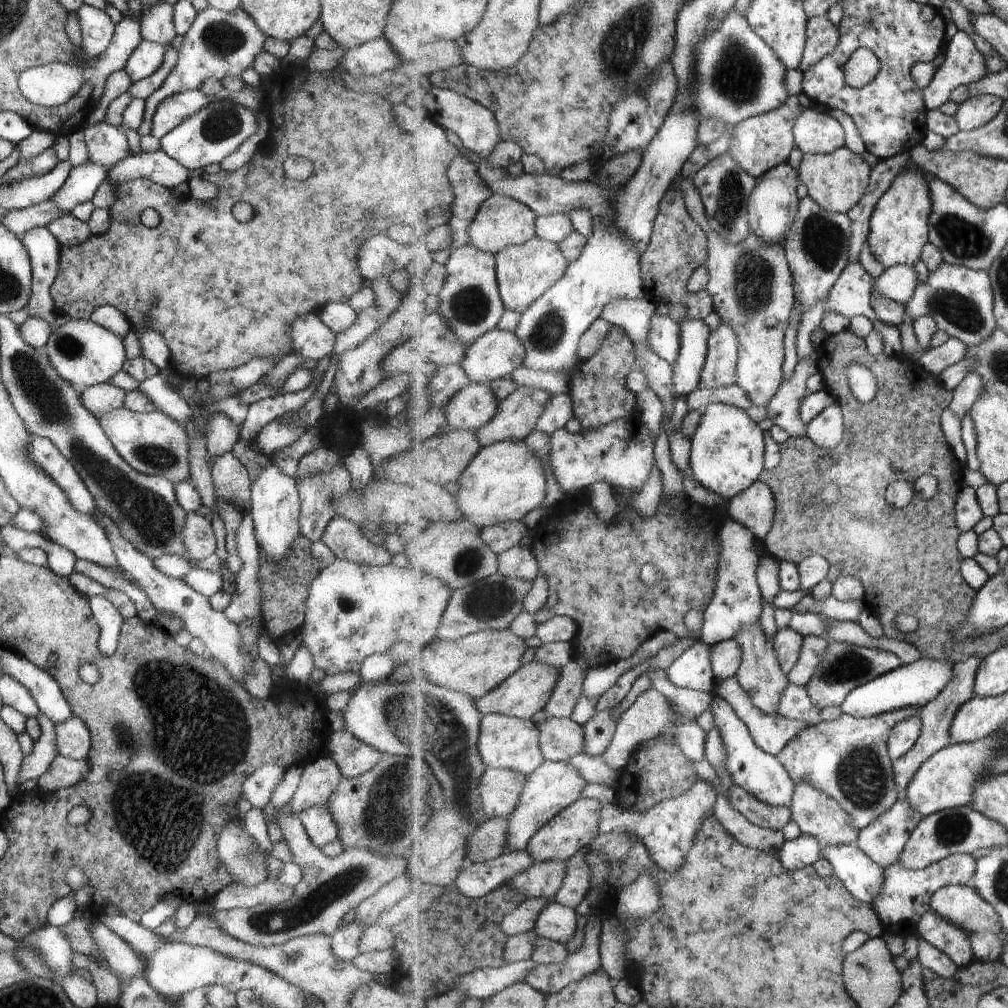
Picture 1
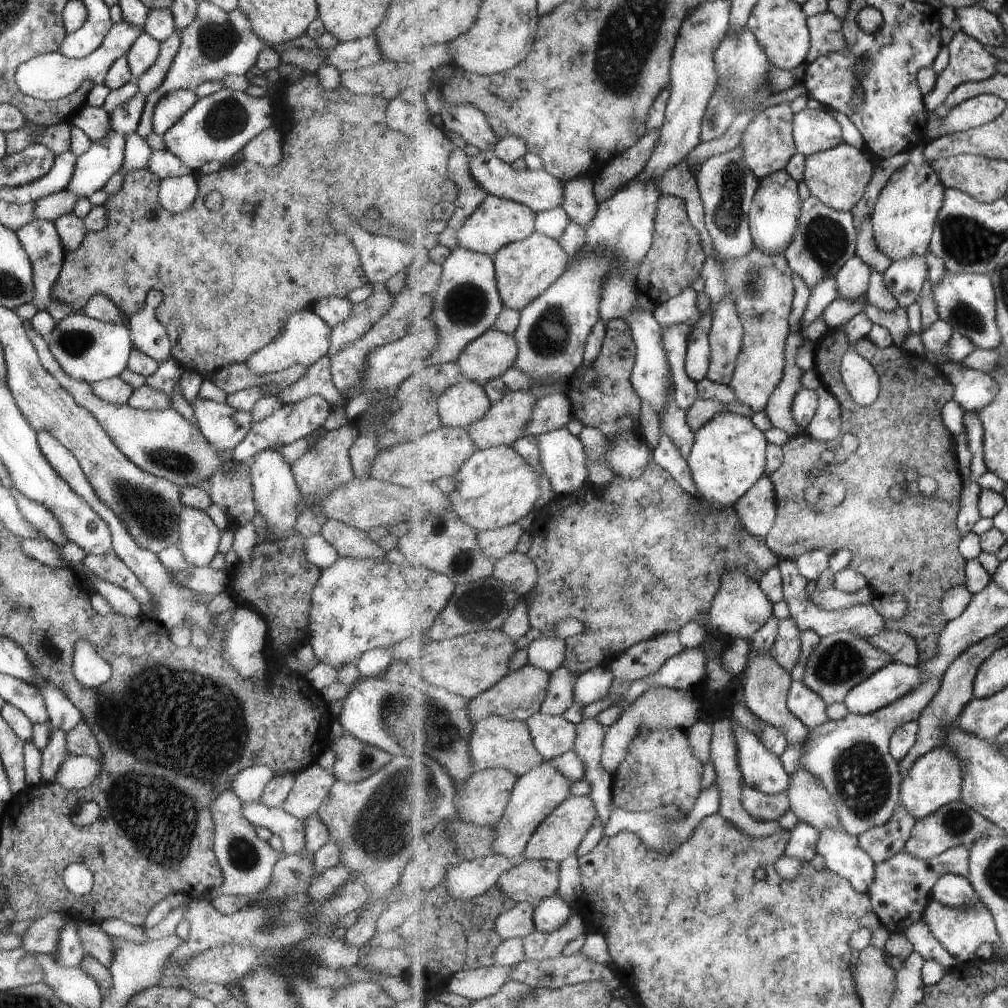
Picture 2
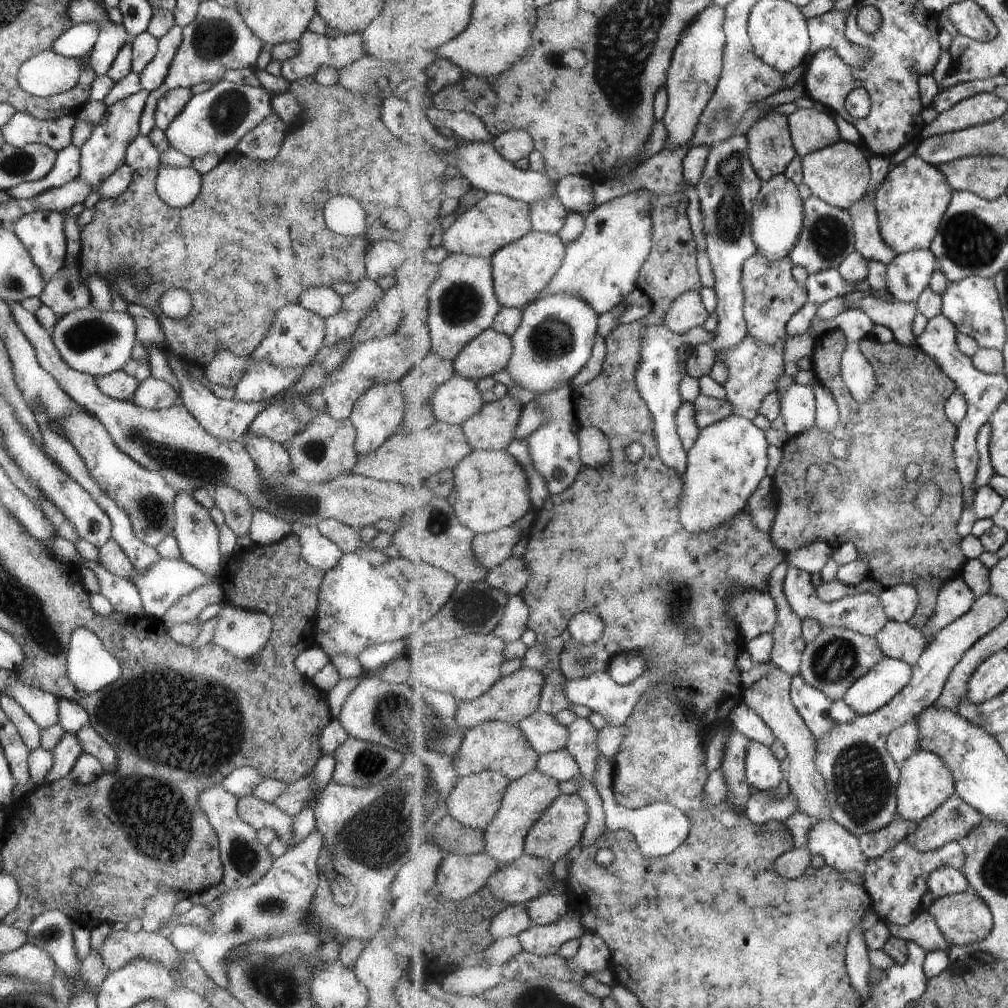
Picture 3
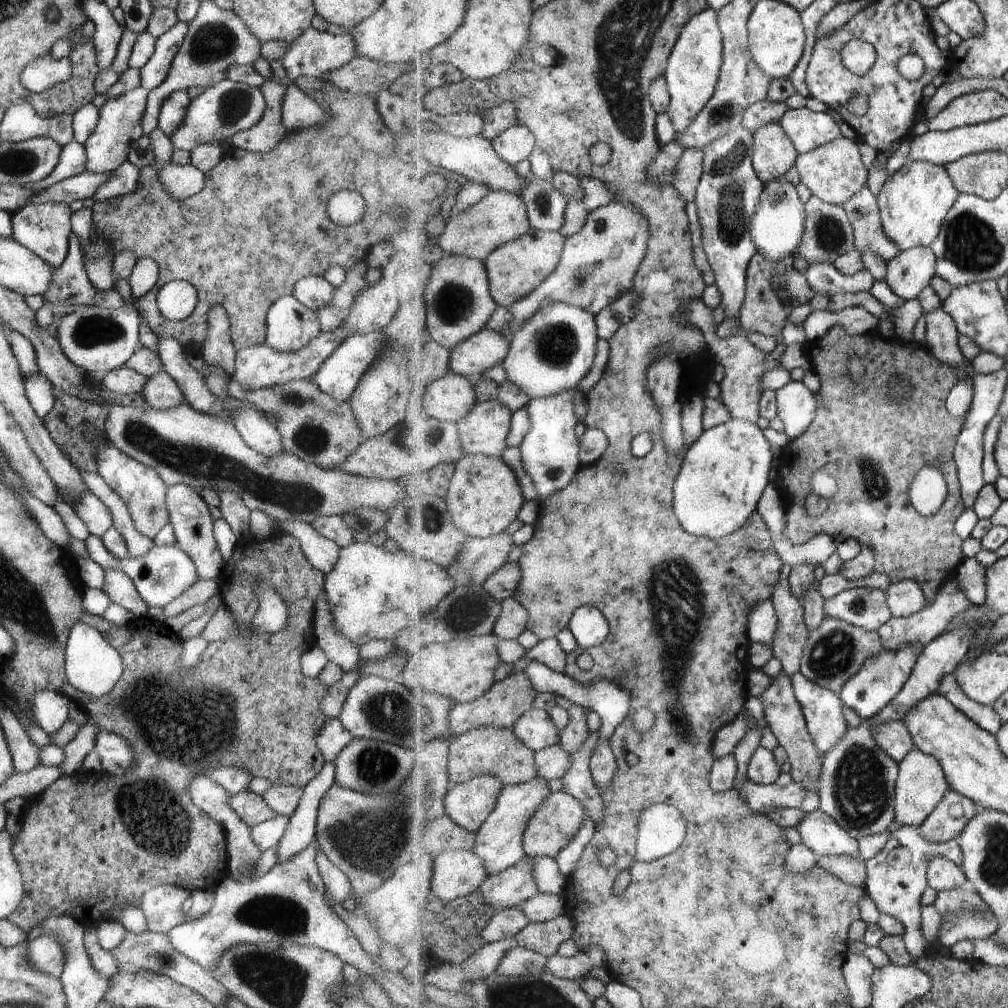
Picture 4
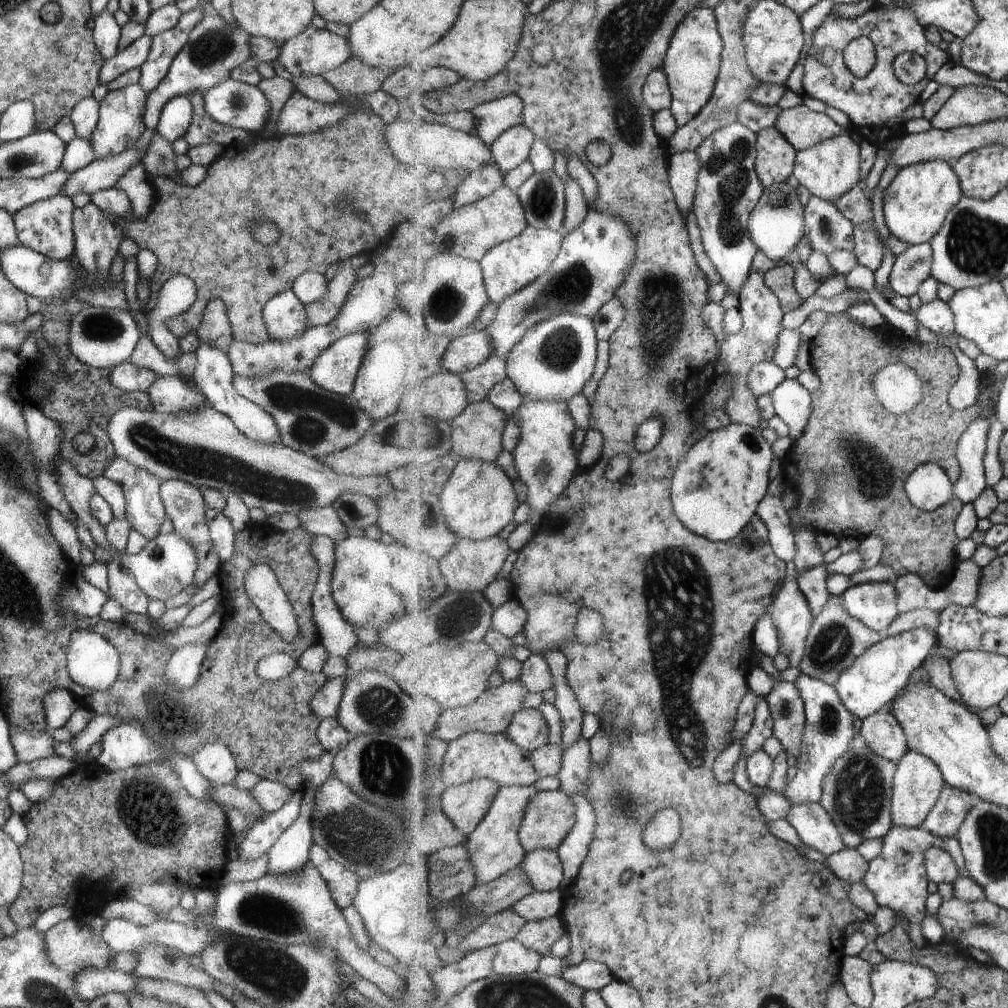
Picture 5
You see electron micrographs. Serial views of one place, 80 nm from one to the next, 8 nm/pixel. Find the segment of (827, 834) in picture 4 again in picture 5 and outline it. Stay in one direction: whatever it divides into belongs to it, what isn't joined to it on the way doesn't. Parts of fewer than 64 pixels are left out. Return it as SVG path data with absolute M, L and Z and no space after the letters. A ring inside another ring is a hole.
M791 803L792 810L786 820L793 826L800 840L825 856L846 848L844 838L831 815L822 804Z

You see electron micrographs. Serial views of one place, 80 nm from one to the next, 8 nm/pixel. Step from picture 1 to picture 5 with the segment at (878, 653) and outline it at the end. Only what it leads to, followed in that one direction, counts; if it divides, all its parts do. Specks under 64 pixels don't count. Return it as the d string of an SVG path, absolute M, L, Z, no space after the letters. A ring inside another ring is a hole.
M832 596L810 628L806 640L806 651L800 664L802 674L835 687L840 676L850 669L861 655L864 655L872 646L879 644L884 638L882 633L850 617L842 607L842 598Z

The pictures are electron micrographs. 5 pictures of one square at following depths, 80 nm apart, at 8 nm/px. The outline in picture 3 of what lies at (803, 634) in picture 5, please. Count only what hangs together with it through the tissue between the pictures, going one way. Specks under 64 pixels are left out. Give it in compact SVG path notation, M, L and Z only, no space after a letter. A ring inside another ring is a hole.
M782 562L771 573L768 593L778 606L777 624L773 630L774 647L772 662L786 670L792 677L800 674L802 654L806 649L806 640L802 633L802 618L790 607L784 591L784 582L788 573L788 562Z

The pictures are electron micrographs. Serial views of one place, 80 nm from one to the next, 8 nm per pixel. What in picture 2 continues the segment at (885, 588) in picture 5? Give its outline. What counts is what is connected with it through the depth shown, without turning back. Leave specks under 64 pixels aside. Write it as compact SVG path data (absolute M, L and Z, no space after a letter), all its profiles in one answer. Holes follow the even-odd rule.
M781 559L779 561L779 568L783 577L783 592L784 600L789 605L790 616L797 623L797 626L803 631L815 631L819 636L826 637L833 633L841 631L851 631L869 638L878 635L886 628L886 620L877 612L873 604L857 605L849 607L844 611L828 611L824 608L818 607L810 599L810 594L805 592L806 578L800 573L797 561L789 559Z

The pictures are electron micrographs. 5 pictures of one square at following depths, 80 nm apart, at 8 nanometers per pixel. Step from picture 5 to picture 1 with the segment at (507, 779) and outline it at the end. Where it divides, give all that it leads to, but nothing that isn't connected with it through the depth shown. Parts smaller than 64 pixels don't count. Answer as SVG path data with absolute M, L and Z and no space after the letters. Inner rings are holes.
M501 713L484 714L478 745L486 765L496 769L516 770L529 776L546 761L542 751L541 731L535 719L520 719Z

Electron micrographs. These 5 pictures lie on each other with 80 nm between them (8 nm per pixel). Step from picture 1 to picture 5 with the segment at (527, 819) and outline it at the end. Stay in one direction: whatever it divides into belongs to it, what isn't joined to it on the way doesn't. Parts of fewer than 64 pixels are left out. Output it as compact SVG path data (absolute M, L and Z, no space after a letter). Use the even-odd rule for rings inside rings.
M535 785L500 788L494 804L491 805L490 812L486 814L486 818L483 818L478 829L465 840L464 846L471 856L471 864L475 868L479 885L489 884L489 882L503 877L503 874L507 874L507 872L522 865L527 853L519 838L519 828L521 828L521 822L526 816L528 803L538 792L541 791L537 790Z

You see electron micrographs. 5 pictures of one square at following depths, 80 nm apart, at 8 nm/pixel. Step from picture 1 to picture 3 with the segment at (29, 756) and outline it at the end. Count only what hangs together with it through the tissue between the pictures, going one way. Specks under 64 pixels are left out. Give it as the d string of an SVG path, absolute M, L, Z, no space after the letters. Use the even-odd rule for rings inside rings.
M63 733L50 751L52 763L44 776L49 783L63 778L70 771L71 765L75 764L81 749L74 733Z

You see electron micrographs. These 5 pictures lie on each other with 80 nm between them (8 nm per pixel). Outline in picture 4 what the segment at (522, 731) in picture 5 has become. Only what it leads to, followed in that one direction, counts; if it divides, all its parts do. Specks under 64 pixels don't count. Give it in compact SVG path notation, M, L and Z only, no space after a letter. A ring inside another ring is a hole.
M531 709L515 724L515 734L535 752L559 745L562 733L553 722L551 715L541 709Z

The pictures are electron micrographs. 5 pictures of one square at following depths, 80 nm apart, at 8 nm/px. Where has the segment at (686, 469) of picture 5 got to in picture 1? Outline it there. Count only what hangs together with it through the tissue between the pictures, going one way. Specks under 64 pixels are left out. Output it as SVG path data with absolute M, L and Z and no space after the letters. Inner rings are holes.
M711 403L701 408L702 420L692 438L691 466L694 478L709 490L725 497L727 503L760 480L766 469L766 440L758 422L741 408Z

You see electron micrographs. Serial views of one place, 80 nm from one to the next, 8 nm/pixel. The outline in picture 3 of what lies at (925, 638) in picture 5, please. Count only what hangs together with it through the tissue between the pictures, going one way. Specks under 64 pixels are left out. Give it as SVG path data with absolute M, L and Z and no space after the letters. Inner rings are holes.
M885 657L877 666L873 667L863 678L860 678L847 691L844 702L856 715L870 715L888 705L906 686L910 685L913 678L913 667L905 661Z

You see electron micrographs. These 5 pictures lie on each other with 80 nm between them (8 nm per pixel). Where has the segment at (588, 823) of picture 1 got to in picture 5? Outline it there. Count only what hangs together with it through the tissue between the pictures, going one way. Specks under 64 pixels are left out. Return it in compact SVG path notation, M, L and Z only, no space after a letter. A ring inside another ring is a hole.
M561 790L541 791L528 803L526 816L519 828L519 838L526 853L533 852L537 848L557 851L575 824L577 824L576 806L574 800L567 793Z

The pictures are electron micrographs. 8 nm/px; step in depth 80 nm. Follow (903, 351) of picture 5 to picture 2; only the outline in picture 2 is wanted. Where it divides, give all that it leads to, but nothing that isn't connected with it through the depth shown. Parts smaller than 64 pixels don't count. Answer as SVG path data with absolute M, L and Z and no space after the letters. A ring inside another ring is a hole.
M843 328L827 331L824 336L817 338L817 343L815 369L820 374L822 384L827 388L827 390L831 391L834 394L834 397L840 402L842 408L841 434L839 434L839 436L834 438L832 441L819 441L815 437L805 434L799 437L791 438L789 442L782 446L782 449L784 450L784 459L782 465L774 473L766 473L766 476L774 484L777 503L776 523L775 526L773 526L773 530L771 530L771 532L766 536L766 543L771 547L771 550L775 551L775 554L780 556L781 559L789 559L792 561L798 561L802 556L811 554L814 550L823 549L831 555L841 552L843 548L847 548L847 550L851 552L852 556L851 561L849 562L849 567L858 570L861 574L863 574L863 576L865 576L865 578L868 580L868 586L872 588L875 596L885 596L885 594L903 594L903 596L906 597L908 604L906 615L898 621L887 619L886 628L889 631L901 631L914 637L914 639L917 641L920 652L920 662L929 662L932 658L938 656L940 636L943 632L943 629L949 622L948 618L945 617L945 613L941 612L941 600L943 600L945 592L947 592L947 590L951 590L951 588L955 588L955 586L964 586L967 588L966 564L968 560L959 550L959 545L962 541L963 534L962 531L957 528L957 516L959 516L959 496L961 496L961 490L963 490L963 481L965 478L963 478L961 474L960 466L958 465L958 458L956 457L956 440L952 437L952 434L949 432L949 430L947 430L947 427L942 419L942 410L944 409L944 406L948 402L954 400L956 393L955 385L941 370L932 365L929 361L925 360L924 356L909 354L909 352L904 351L897 345L893 344L882 349L879 348L874 342L871 342L871 340L862 338L857 344L857 352L875 367L875 370L880 378L881 394L879 394L879 398L872 405L869 405L868 407L859 406L859 404L857 404L855 399L852 397L852 394L849 392L849 389L844 383L842 377L842 358L850 349L850 340L848 339L848 334L843 330ZM845 434L854 434L858 438L859 442L858 447L852 453L853 460L850 460L853 462L853 476L849 476L849 488L851 488L851 490L849 490L849 496L845 498L845 502L843 502L841 506L837 506L837 508L833 510L833 514L831 514L829 511L813 512L813 510L811 510L811 506L809 506L809 502L805 500L805 496L803 496L803 494L787 494L789 498L783 498L783 496L785 496L785 494L783 494L783 492L785 492L785 488L789 488L789 482L793 482L793 478L791 478L791 474L789 474L789 472L791 472L791 466L793 466L793 468L799 468L799 470L795 470L795 472L797 472L797 480L799 480L799 482L803 482L803 480L801 480L801 478L803 478L803 474L807 476L811 470L818 470L820 471L820 474L824 475L825 473L833 471L831 465L825 466L825 464L823 464L821 456L823 456L823 452L825 452L825 450L833 451L835 448L837 448L837 446L841 446L841 440L843 440L843 436L845 436ZM913 468L917 471L919 476L928 475L937 482L939 490L934 499L929 497L923 498L923 496L917 492L917 480L907 482L907 472L909 472L909 470L913 470ZM895 484L904 485L907 488L907 498L900 500L899 502L893 502L893 500L891 500L891 496L889 496L889 490L891 490Z

